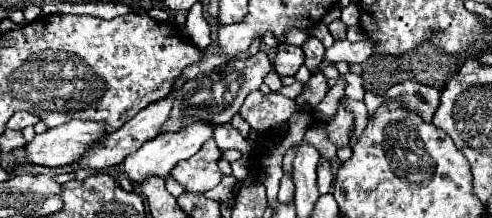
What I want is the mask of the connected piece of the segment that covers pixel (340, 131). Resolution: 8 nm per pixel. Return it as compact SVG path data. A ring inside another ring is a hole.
M338 107L338 113L336 113L334 119L326 125L328 135L330 135L330 139L336 143L336 147L342 147L342 145L348 143L348 133L350 133L350 125L352 125L352 123L354 123L352 115L350 115L346 109Z

